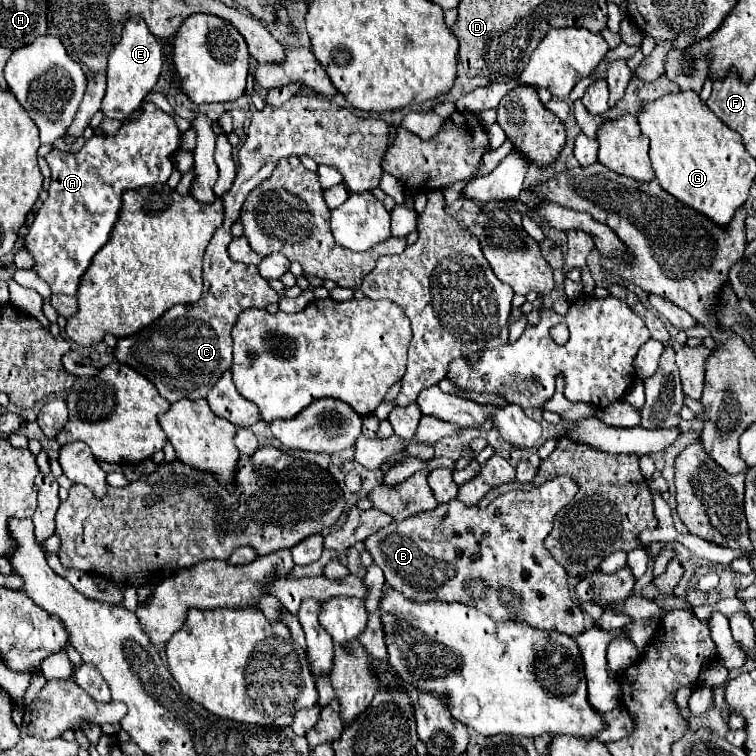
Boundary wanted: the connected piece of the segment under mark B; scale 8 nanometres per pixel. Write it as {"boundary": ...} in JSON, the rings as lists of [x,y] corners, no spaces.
{"boundary":[[[557,475],[539,487],[503,493],[493,499],[487,509],[479,509],[477,505],[467,507],[459,499],[451,499],[433,511],[421,511],[419,515],[411,515],[411,519],[403,519],[379,529],[365,539],[365,547],[375,565],[383,569],[387,585],[401,591],[413,601],[425,603],[443,599],[447,603],[467,603],[487,613],[495,621],[523,619],[533,627],[557,629],[575,637],[583,631],[585,625],[583,611],[573,603],[569,595],[567,571],[555,563],[555,559],[551,559],[551,553],[543,547],[543,541],[551,533],[559,509],[571,503],[577,491],[579,485],[571,475]]]}

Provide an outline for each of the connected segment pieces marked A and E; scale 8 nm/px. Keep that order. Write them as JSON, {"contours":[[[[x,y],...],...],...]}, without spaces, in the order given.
{"contours":[[[[145,103],[137,119],[125,121],[115,135],[91,137],[85,141],[83,149],[75,155],[53,149],[45,155],[45,161],[51,169],[51,185],[47,189],[47,199],[41,209],[35,213],[35,221],[25,237],[25,247],[35,259],[33,271],[45,279],[53,293],[75,295],[83,271],[87,271],[93,255],[107,243],[109,233],[117,221],[121,209],[121,195],[127,189],[165,183],[173,171],[173,155],[181,147],[181,131],[175,125],[175,119],[163,113],[155,103]]],[[[131,17],[125,23],[121,41],[109,55],[109,65],[105,73],[107,73],[107,89],[101,101],[101,111],[109,119],[125,121],[131,117],[133,111],[141,107],[143,99],[147,97],[147,93],[151,93],[161,73],[161,43],[151,35],[143,19]]]]}

